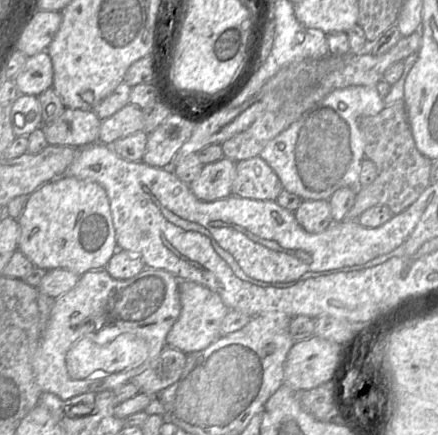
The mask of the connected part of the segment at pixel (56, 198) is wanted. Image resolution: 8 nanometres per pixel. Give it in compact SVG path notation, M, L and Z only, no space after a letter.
M62 175L45 183L28 196L25 208L17 219L19 225L18 250L35 267L46 271L62 268L79 276L103 269L116 252L116 237L107 193L102 185L85 181L70 175Z

